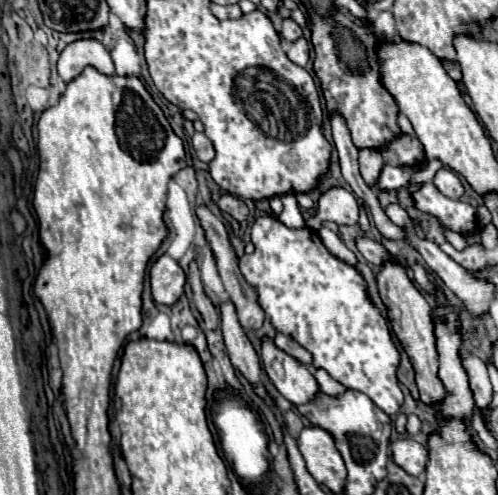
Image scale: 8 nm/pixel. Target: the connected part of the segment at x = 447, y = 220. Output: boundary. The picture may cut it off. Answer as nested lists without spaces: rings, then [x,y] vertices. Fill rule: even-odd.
[[[422,183],[418,191],[410,193],[416,209],[438,217],[446,227],[458,233],[476,229],[476,209],[468,203],[442,195],[432,183]]]

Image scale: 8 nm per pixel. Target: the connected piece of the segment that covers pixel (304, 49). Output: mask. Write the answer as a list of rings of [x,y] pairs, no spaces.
[[[300,37],[298,41],[292,41],[288,45],[288,53],[286,55],[296,65],[302,65],[304,67],[308,63],[308,57],[310,57],[310,45],[308,45],[308,41],[304,37]]]

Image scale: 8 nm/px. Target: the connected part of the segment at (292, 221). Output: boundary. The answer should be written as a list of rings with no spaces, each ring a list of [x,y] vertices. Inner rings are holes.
[[[290,193],[290,195],[282,195],[280,199],[284,203],[284,211],[278,215],[278,219],[290,229],[302,229],[304,227],[304,217],[300,213],[296,197]]]

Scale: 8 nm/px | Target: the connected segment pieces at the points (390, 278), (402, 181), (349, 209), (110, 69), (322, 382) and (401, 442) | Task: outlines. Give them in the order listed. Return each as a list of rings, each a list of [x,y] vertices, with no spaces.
[[[384,263],[380,273],[376,275],[380,299],[388,311],[388,319],[392,325],[392,331],[396,333],[400,345],[404,347],[414,373],[416,373],[416,385],[420,391],[420,401],[428,407],[434,407],[434,401],[442,401],[446,395],[446,389],[442,389],[442,381],[438,381],[438,351],[436,351],[436,337],[434,337],[434,313],[428,301],[422,297],[422,293],[412,285],[412,281],[406,277],[404,267],[398,263]]]
[[[384,165],[382,173],[378,177],[378,189],[386,189],[386,191],[394,191],[400,187],[406,187],[406,183],[410,181],[410,173],[406,167],[390,167]]]
[[[330,189],[318,201],[317,213],[306,220],[306,226],[318,231],[324,221],[336,225],[356,225],[358,223],[358,201],[346,189]]]
[[[80,39],[70,43],[58,59],[58,75],[64,83],[70,83],[84,67],[94,67],[102,75],[114,75],[114,63],[110,53],[96,39]]]
[[[312,369],[312,375],[314,375],[318,387],[324,393],[328,393],[328,395],[340,395],[340,393],[344,393],[344,387],[336,379],[332,379],[324,369]]]
[[[400,437],[390,443],[392,461],[408,475],[420,475],[426,467],[428,449],[410,437]]]

